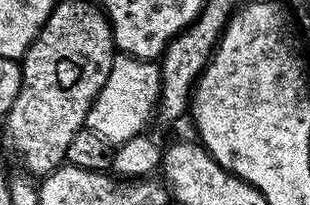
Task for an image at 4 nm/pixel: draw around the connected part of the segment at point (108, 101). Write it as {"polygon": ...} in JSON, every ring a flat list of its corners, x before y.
{"polygon":[[117,54,110,75,87,113,85,126,97,131,113,145,134,138,143,132,159,102,160,68,157,62,138,60,127,54]]}

